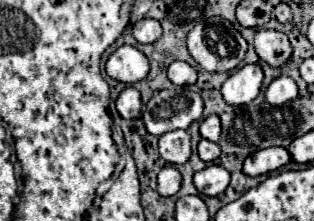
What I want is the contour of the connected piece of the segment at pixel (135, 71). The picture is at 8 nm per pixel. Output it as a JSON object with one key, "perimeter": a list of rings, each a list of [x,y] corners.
{"perimeter":[[[120,46],[106,62],[106,74],[114,80],[132,84],[142,80],[150,70],[148,58],[134,46]]]}

